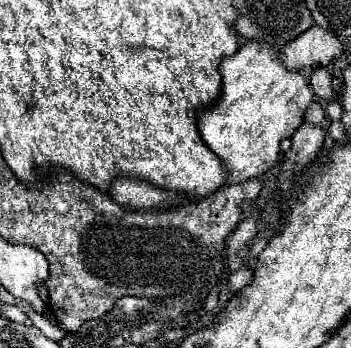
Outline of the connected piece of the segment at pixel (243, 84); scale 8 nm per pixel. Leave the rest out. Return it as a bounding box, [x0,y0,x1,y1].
[199,39,317,183]

